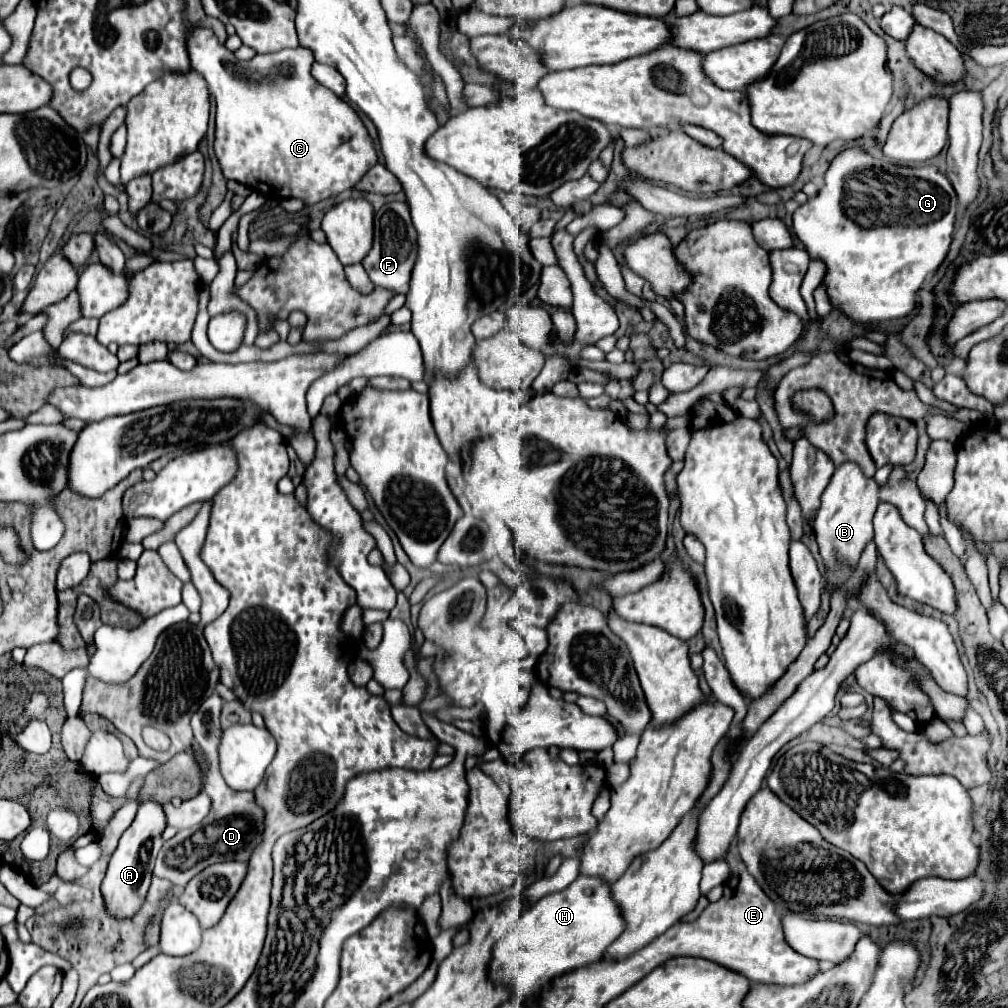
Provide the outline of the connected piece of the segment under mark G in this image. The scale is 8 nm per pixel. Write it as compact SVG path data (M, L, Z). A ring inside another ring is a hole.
M846 149L844 153L840 153L832 163L830 169L826 171L826 183L824 187L818 191L818 195L810 201L806 201L802 207L796 209L794 213L794 231L796 237L806 245L806 251L810 253L810 257L820 257L824 259L828 271L824 277L824 283L828 285L828 295L832 305L840 307L848 317L854 317L856 321L868 323L868 321L888 321L888 319L902 319L908 317L914 309L916 309L916 293L922 287L926 275L934 273L938 269L938 265L944 261L950 241L952 241L952 233L954 233L954 217L956 217L956 193L950 185L950 181L934 167L934 165L924 165L924 167L898 167L892 165L888 161L882 159L874 159L870 155L866 155L860 149Z

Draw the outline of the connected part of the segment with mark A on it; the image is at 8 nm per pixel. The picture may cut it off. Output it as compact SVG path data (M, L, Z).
M144 797L140 801L136 819L120 837L120 843L110 859L108 873L102 881L102 895L112 915L116 917L134 915L134 911L138 911L138 907L144 903L146 891L150 887L156 855L164 845L164 839L162 839L164 829L166 829L166 813L164 813L162 803L158 803L154 797Z

